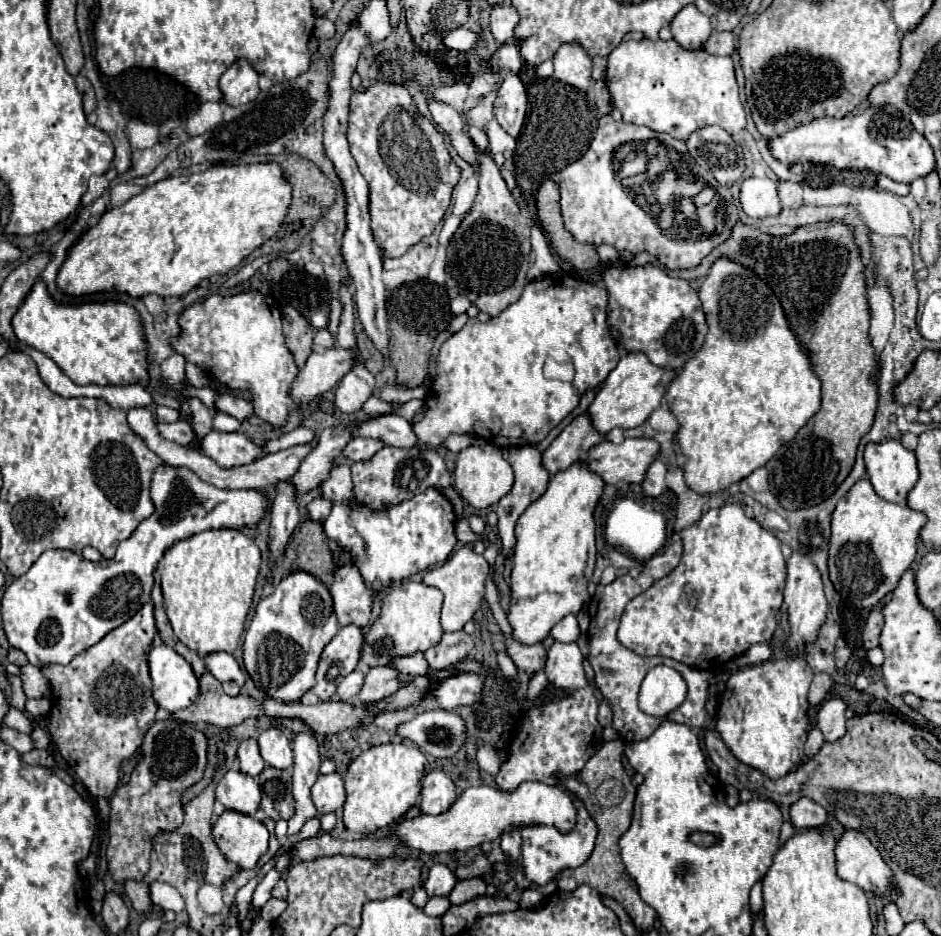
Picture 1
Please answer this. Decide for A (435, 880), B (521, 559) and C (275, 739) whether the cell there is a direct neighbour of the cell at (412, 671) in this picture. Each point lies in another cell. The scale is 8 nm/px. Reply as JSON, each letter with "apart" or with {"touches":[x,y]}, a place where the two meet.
{"A":"apart","B":"apart","C":"apart"}

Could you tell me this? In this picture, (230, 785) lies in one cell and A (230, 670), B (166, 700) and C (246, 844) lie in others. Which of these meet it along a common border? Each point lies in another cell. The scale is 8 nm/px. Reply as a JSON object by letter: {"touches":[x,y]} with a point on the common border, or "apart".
{"A":"apart","B":"apart","C":{"touches":[239,810]}}

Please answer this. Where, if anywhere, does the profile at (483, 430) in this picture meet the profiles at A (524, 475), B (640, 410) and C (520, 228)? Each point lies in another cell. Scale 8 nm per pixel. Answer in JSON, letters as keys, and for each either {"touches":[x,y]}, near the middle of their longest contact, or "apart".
{"A":{"touches":[520,445]},"B":{"touches":[612,369]},"C":{"touches":[511,303]}}

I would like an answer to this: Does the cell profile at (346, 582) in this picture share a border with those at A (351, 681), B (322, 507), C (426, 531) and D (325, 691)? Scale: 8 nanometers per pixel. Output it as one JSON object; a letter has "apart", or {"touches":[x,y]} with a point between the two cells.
{"A":"apart","B":"apart","C":{"touches":[363,579]},"D":{"touches":[352,623]}}

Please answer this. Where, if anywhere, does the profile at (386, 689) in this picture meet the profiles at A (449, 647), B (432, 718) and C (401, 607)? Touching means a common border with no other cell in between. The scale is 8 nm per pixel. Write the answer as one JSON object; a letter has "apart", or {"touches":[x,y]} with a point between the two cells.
{"A":"apart","B":"apart","C":{"touches":[378,665]}}

